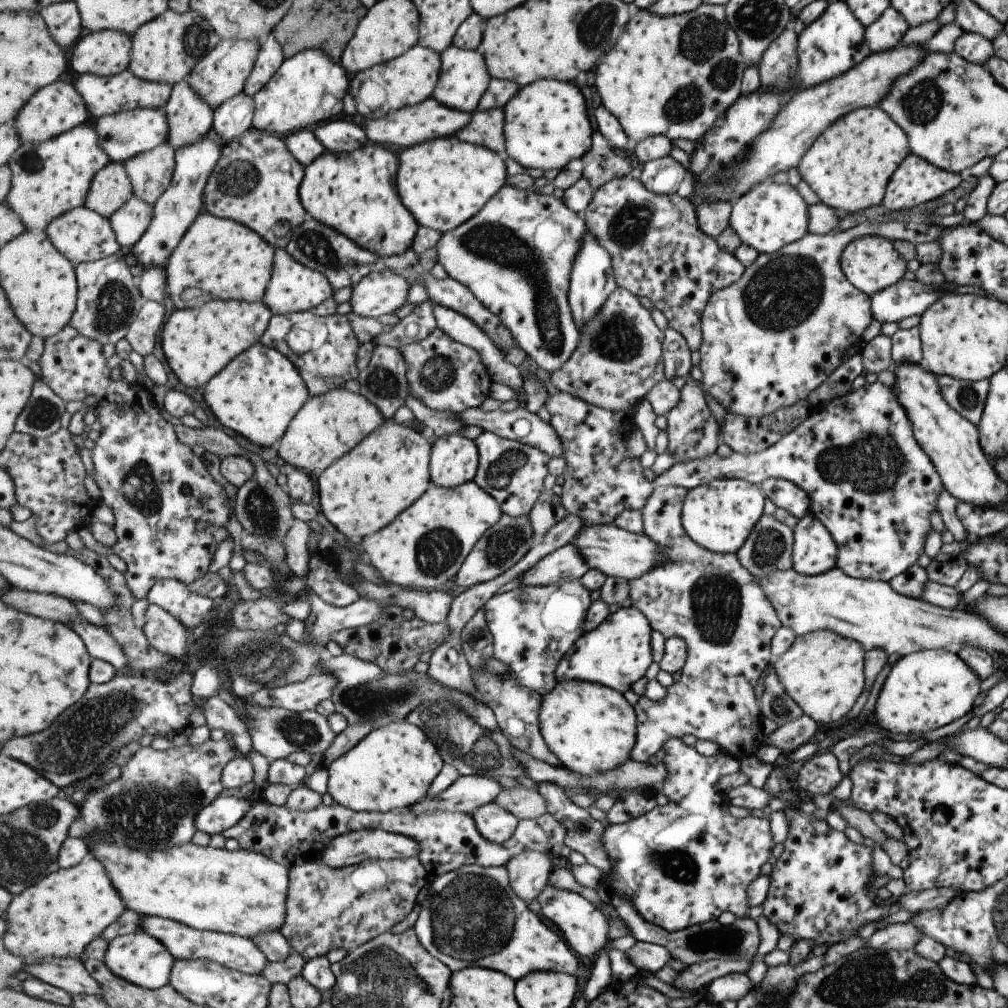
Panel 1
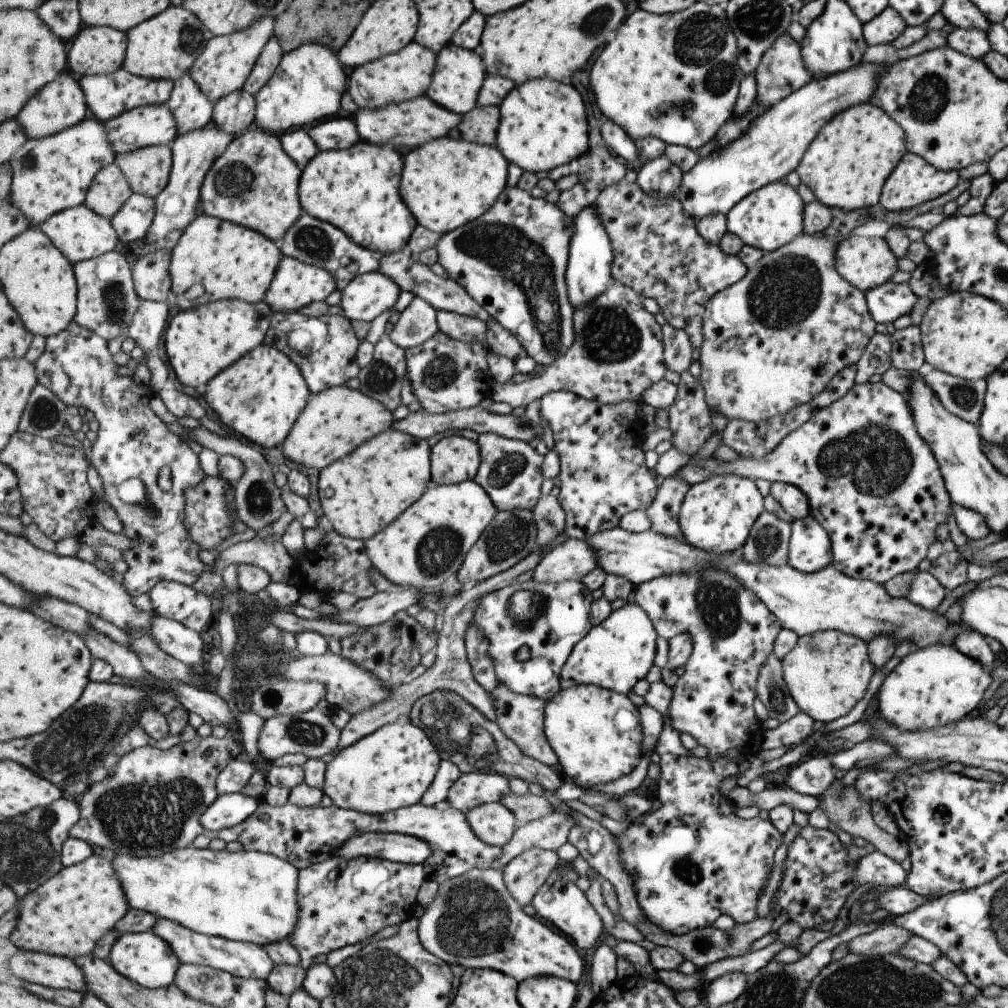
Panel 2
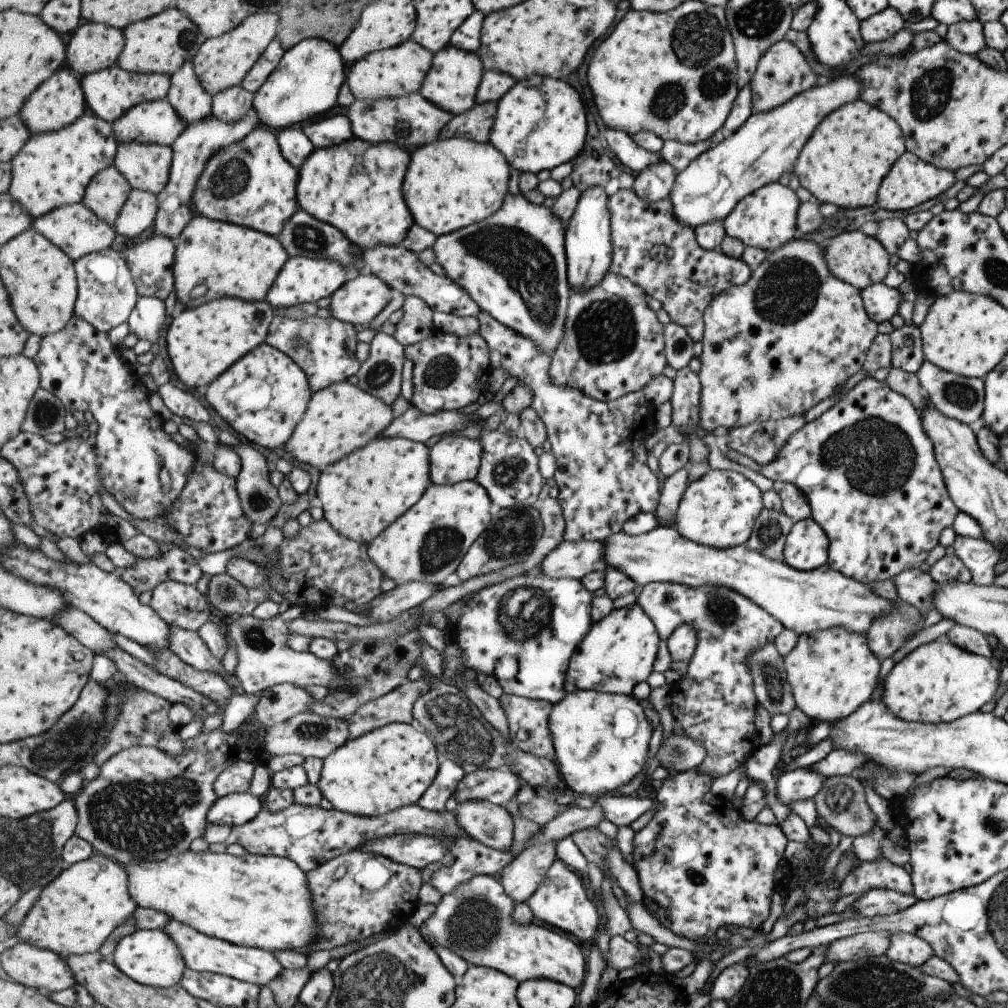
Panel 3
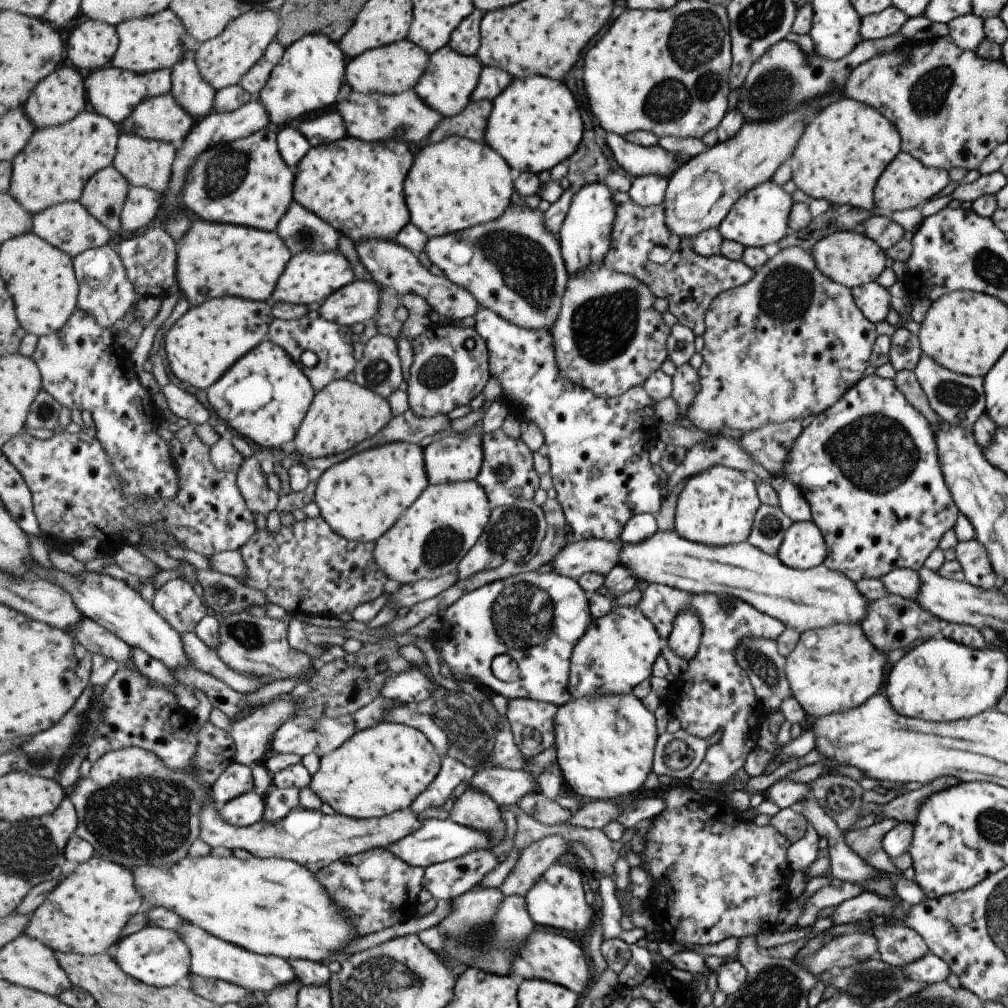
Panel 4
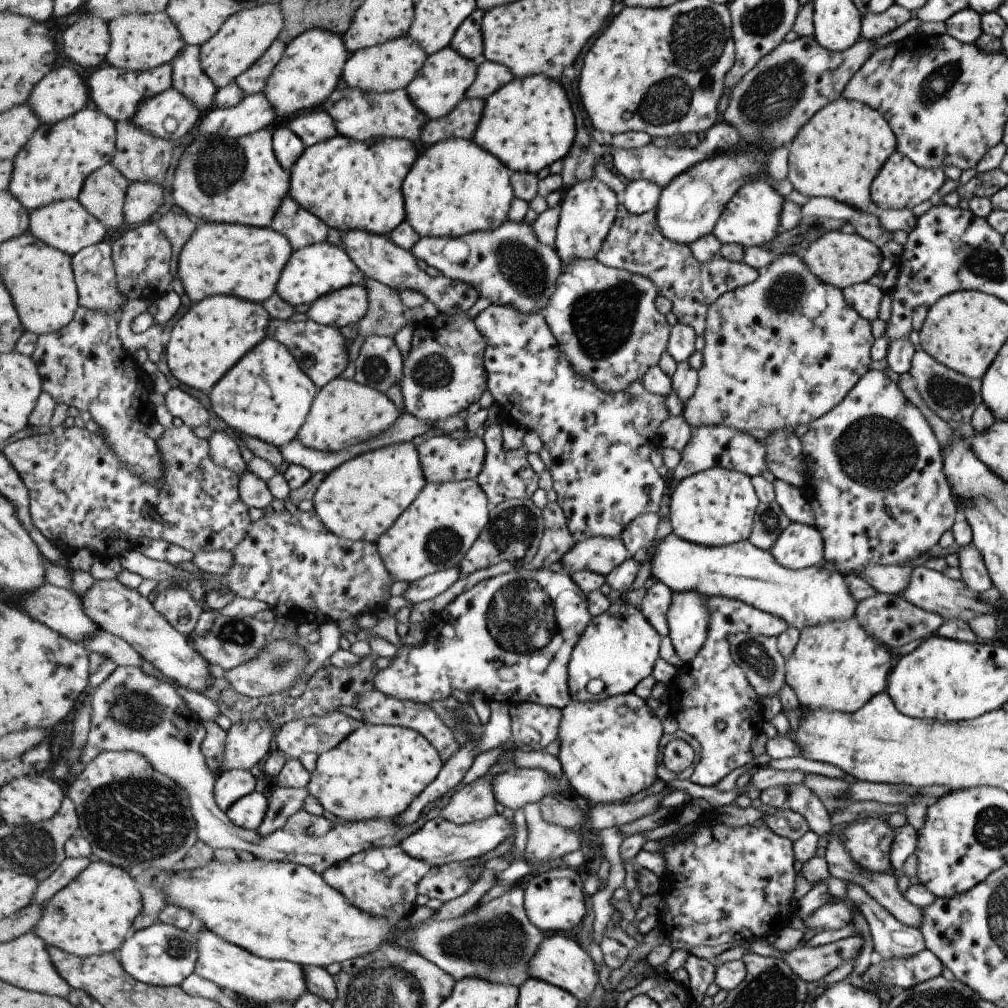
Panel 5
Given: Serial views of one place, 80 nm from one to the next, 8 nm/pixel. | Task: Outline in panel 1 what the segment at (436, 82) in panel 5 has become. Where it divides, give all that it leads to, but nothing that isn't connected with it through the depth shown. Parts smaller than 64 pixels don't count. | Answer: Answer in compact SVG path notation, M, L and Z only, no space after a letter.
M451 45L441 55L443 73L433 97L449 108L474 113L493 79L489 74L488 62L479 50L462 49L455 45Z

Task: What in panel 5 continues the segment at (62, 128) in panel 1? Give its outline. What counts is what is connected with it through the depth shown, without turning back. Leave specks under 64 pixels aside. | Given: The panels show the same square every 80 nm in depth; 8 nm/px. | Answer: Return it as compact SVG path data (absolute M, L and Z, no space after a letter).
M57 67L39 84L29 104L43 124L64 121L92 104L88 83L75 68Z

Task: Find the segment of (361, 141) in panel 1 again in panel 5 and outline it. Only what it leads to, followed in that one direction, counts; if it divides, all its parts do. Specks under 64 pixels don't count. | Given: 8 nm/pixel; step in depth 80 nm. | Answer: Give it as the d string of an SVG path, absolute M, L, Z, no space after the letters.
M325 109L308 111L307 114L293 119L288 126L303 139L307 147L339 136L333 115Z

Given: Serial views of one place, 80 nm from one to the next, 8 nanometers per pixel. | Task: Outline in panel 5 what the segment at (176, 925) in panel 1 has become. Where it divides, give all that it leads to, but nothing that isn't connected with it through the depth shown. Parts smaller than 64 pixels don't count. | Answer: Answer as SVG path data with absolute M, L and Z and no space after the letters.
M207 928L200 931L196 929L196 937L199 957L196 960L195 973L216 982L230 994L236 996L241 994L268 1006L275 1001L293 1001L295 1004L309 992L307 972L299 963L257 956L252 951L227 942L227 939L221 938Z

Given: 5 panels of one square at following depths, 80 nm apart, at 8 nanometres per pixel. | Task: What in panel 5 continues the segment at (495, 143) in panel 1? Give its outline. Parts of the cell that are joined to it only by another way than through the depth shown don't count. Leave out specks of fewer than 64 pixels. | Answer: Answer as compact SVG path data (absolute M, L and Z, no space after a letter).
M465 98L460 105L447 116L431 119L422 130L421 141L437 145L450 138L473 140L487 106L485 99Z

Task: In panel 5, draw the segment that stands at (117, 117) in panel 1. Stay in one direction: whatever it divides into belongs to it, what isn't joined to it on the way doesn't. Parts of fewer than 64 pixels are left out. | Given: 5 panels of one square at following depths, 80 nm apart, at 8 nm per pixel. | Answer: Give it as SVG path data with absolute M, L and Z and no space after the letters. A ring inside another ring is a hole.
M171 87L140 105L131 121L144 131L158 137L165 136L177 143L179 138L183 138L200 124L202 117L202 112L191 100L181 94L180 90ZM167 118L174 118L178 124L176 131L169 134L165 134L163 130Z

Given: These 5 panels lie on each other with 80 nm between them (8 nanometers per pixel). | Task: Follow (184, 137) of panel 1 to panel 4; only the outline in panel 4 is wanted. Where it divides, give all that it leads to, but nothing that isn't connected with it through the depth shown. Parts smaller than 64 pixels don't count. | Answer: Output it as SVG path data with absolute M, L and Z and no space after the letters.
M196 50L186 52L184 58L172 68L170 93L196 121L213 112L216 92L202 77L196 61Z

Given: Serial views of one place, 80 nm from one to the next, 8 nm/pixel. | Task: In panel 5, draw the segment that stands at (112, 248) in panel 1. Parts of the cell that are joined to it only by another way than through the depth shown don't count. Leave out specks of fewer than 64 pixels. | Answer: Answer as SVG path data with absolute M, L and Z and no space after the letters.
M77 199L57 201L31 212L30 231L43 242L65 251L65 254L75 256L81 250L91 245L107 240L108 227L95 218Z

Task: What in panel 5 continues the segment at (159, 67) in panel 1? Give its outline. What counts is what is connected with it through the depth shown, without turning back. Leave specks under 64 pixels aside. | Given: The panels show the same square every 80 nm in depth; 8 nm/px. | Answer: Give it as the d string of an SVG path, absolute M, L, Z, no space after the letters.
M166 10L158 13L120 16L108 25L112 33L108 64L123 70L143 72L172 63L187 45L176 22Z

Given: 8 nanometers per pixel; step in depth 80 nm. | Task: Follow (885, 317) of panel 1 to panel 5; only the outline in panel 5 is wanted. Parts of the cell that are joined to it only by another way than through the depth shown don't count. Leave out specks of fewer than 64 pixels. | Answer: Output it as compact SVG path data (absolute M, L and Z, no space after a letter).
M857 283L842 289L843 296L848 302L850 307L855 309L855 312L861 316L861 318L867 319L869 322L877 318L877 308L879 308L879 302L881 302L881 296L885 293L879 287L873 286L871 284Z

